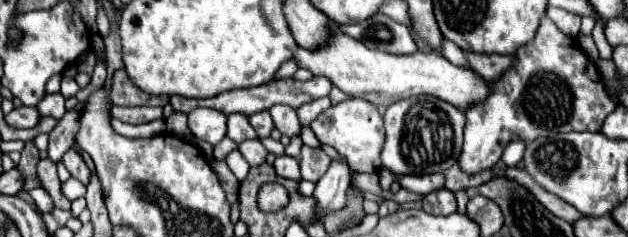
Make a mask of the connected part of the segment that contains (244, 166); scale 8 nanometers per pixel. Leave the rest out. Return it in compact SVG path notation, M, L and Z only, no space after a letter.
M232 150L228 156L226 156L226 164L230 166L230 170L236 174L238 180L244 180L250 172L250 164L244 160L244 156L240 154L240 150Z

